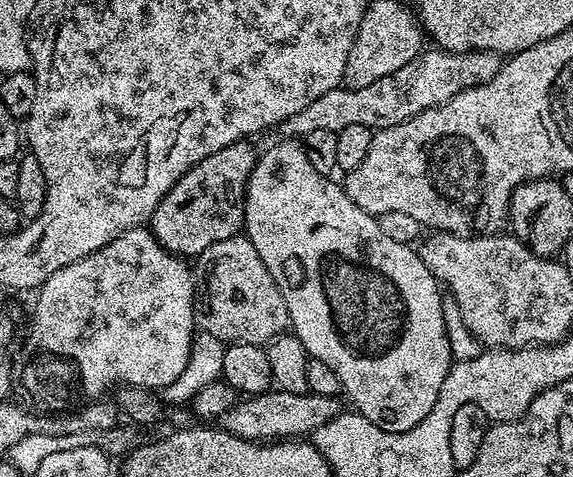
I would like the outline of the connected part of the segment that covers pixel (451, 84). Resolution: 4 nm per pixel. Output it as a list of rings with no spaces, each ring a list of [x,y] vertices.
[[[441,48],[424,50],[410,63],[391,75],[381,77],[374,84],[355,90],[339,88],[324,92],[324,96],[316,96],[308,108],[300,108],[296,116],[280,124],[281,137],[290,140],[320,128],[338,131],[340,128],[348,128],[348,124],[364,124],[373,131],[395,126],[421,111],[447,102],[468,87],[487,82],[499,71],[501,63],[501,57],[488,50],[470,50],[468,53],[452,53]]]

